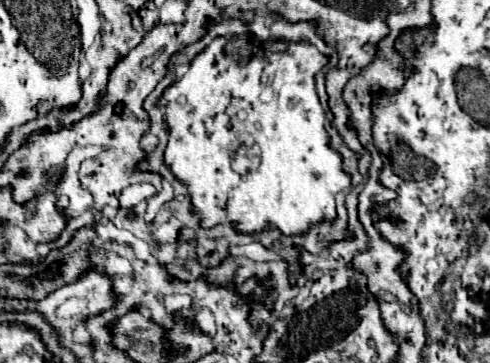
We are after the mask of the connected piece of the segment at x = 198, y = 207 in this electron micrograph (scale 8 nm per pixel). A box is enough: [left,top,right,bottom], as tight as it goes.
[163,38,349,236]

